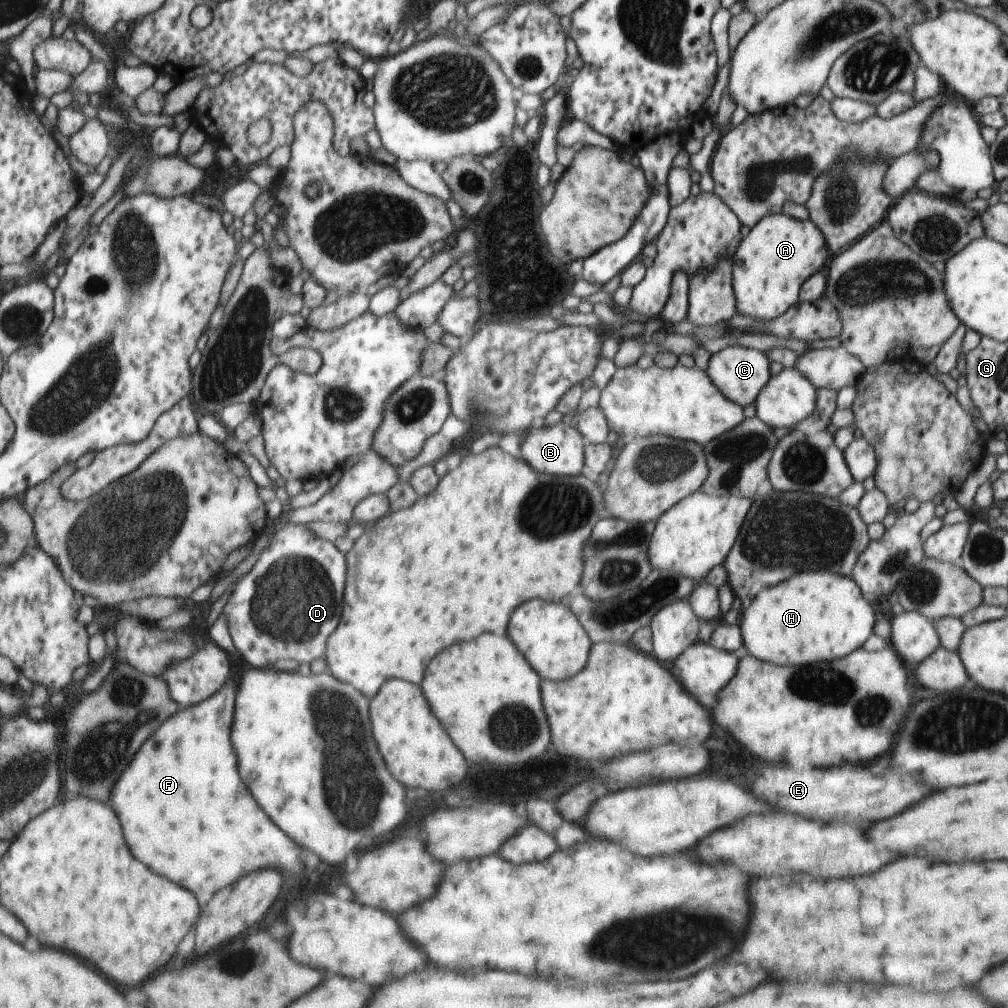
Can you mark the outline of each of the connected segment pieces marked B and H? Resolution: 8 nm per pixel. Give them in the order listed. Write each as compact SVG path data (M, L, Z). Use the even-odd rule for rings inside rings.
M559 422L552 427L533 428L522 433L519 454L523 461L540 473L553 476L577 476L583 468L583 439L575 427Z
M809 571L764 588L747 608L740 610L737 625L743 653L771 664L800 666L851 654L869 638L873 622L871 606L849 576Z

